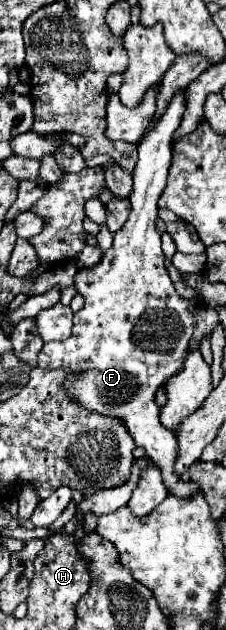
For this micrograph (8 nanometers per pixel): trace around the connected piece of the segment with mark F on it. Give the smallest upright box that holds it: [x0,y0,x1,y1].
[38,92,200,498]

